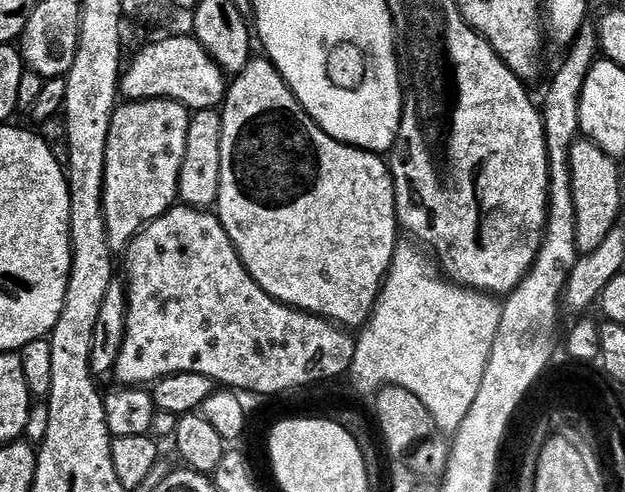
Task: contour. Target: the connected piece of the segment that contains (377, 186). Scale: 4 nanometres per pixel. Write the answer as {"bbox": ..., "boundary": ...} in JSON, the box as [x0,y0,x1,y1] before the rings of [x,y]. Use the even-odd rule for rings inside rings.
{"bbox":[215,57,399,329],"boundary":[[[267,57],[250,58],[249,63],[232,76],[225,92],[225,101],[220,108],[223,121],[223,137],[221,138],[221,176],[219,177],[219,197],[215,214],[221,220],[227,237],[235,245],[243,265],[253,278],[272,299],[286,303],[296,311],[305,311],[308,315],[318,315],[345,329],[360,329],[369,322],[369,314],[377,303],[381,287],[385,284],[385,275],[393,260],[395,249],[399,245],[399,224],[397,221],[397,198],[393,174],[389,172],[386,160],[380,154],[371,151],[360,151],[357,147],[348,147],[332,139],[305,112],[303,105],[291,93],[291,89],[283,81],[279,69]]]}

